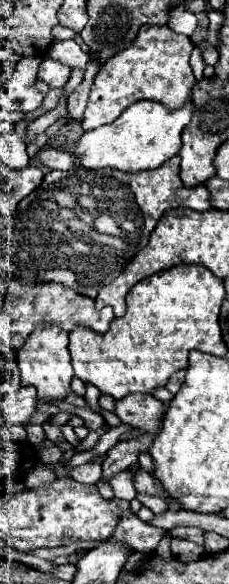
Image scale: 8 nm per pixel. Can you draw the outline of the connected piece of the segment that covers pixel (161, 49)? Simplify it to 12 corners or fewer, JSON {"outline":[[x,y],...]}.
{"outline":[[141,26],[89,90],[81,128],[155,100],[179,110],[195,76],[193,42]]}

